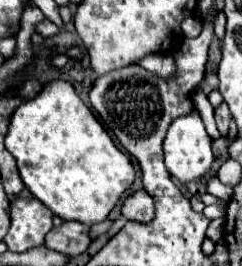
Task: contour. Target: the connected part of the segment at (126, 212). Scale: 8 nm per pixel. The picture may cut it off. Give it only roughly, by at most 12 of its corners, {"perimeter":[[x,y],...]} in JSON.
{"perimeter":[[139,190],[123,204],[123,216],[151,222],[155,208],[147,192]]}

